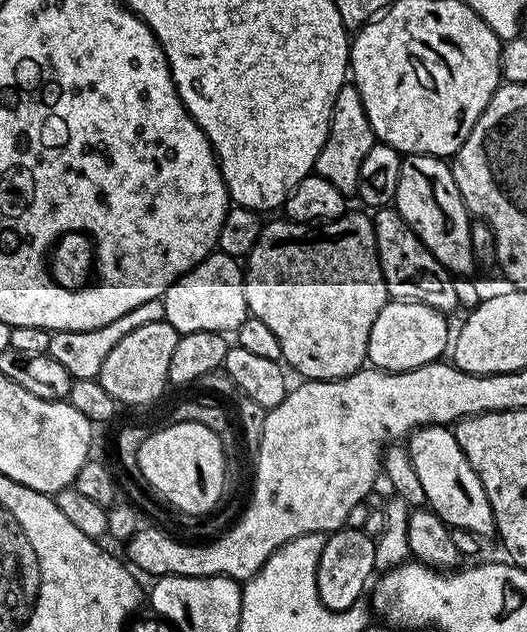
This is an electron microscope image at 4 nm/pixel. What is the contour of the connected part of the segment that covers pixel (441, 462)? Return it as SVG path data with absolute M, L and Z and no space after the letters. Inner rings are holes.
M426 426L417 430L407 439L406 449L408 461L412 463L414 472L418 472L424 500L431 513L437 514L452 530L465 530L481 540L496 534L496 521L486 488L482 488L478 472L470 468L466 452L458 448L455 433L448 426Z

